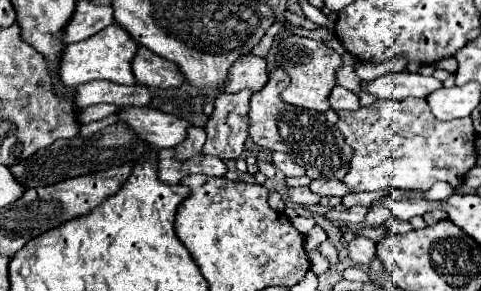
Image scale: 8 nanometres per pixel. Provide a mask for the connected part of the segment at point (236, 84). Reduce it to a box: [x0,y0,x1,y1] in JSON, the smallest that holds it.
[225,55,267,93]

